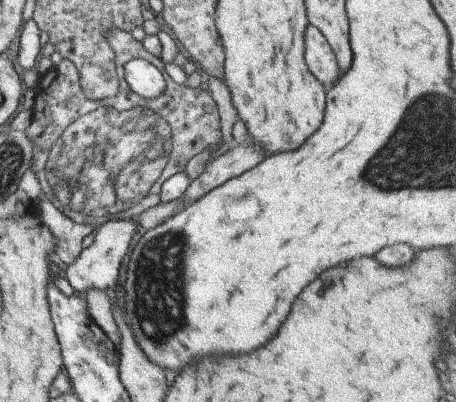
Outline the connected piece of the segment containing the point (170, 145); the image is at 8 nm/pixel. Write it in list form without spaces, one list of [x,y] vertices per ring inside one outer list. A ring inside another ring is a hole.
[[[109,29],[104,38],[114,52],[118,92],[99,100],[85,98],[73,63],[63,59],[39,76],[37,86],[33,88],[31,118],[25,130],[33,149],[30,171],[35,173],[42,197],[49,200],[63,216],[92,230],[107,221],[137,218],[143,211],[155,206],[160,202],[160,187],[170,176],[184,172],[189,158],[203,148],[215,147],[221,141],[219,114],[208,90],[175,84],[164,72],[163,59],[153,56],[141,41],[133,39],[129,31]],[[133,58],[143,58],[162,72],[166,89],[157,98],[139,98],[128,90],[124,64]]]

